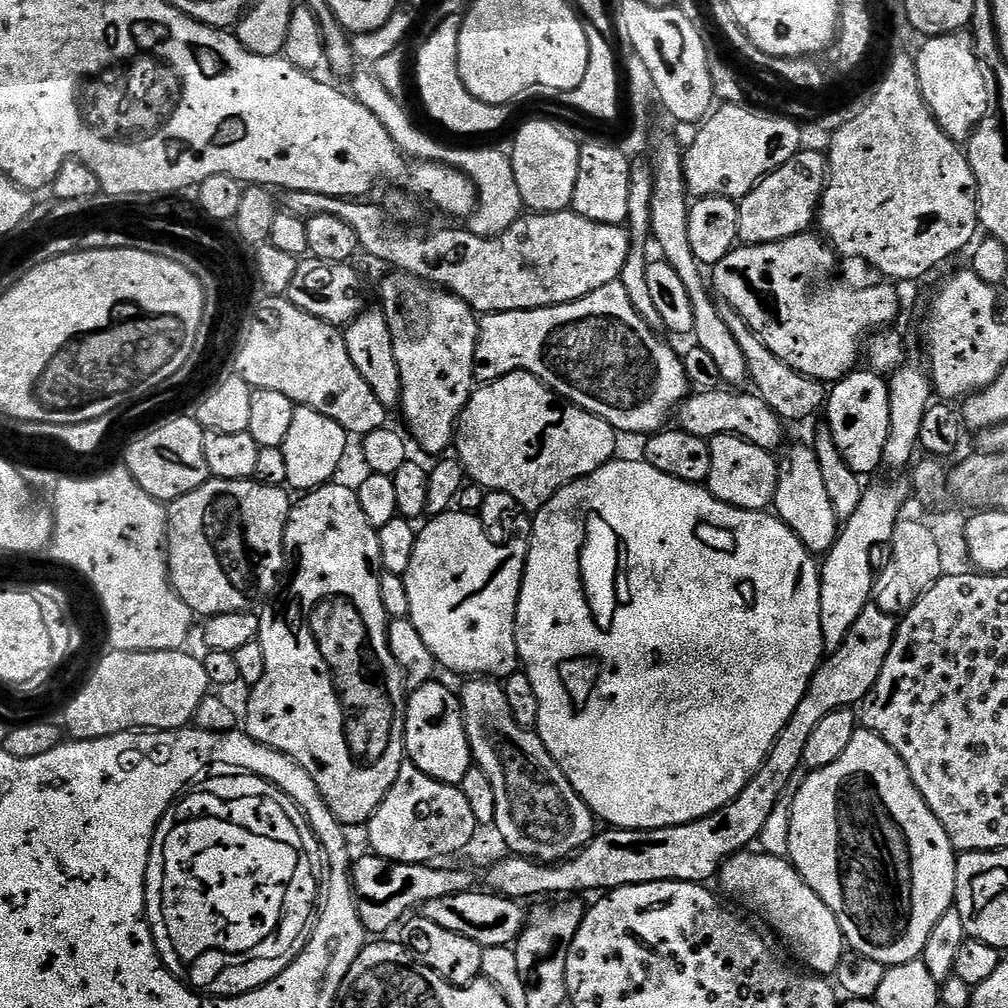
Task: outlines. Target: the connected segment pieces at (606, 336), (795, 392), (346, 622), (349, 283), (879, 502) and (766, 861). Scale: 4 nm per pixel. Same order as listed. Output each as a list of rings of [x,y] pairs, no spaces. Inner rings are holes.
[[[619,280],[610,282],[606,286],[602,286],[598,290],[594,290],[590,294],[586,294],[582,298],[578,298],[569,304],[555,304],[549,308],[531,308],[525,312],[489,312],[481,315],[479,321],[480,333],[476,339],[474,370],[476,371],[476,380],[479,381],[480,384],[489,384],[491,380],[497,380],[514,371],[528,372],[532,376],[537,376],[539,380],[541,380],[547,388],[552,389],[557,396],[562,396],[571,404],[577,404],[582,410],[586,410],[598,418],[610,422],[610,426],[615,428],[617,433],[644,432],[643,434],[651,434],[661,431],[661,429],[669,423],[667,420],[670,419],[671,416],[673,419],[674,413],[690,395],[690,385],[686,378],[686,370],[684,369],[684,361],[681,353],[679,351],[676,353],[666,341],[659,340],[659,338],[656,337],[659,336],[657,329],[649,326],[638,314],[638,310],[634,310],[634,306],[630,303],[630,298],[626,294],[626,286],[622,286]]]
[[[720,302],[717,303],[716,309],[718,314],[722,314],[722,322],[726,322],[726,326],[730,326],[730,334],[734,334],[738,347],[742,349],[742,355],[746,357],[748,379],[755,395],[760,396],[762,402],[766,402],[766,406],[770,406],[770,410],[774,410],[774,414],[779,416],[781,421],[808,420],[819,408],[821,411],[825,407],[826,388],[821,381],[810,378],[806,374],[786,366],[786,362],[779,360],[760,341],[758,334],[754,330],[750,330],[750,326],[746,326],[746,318],[742,318],[742,314],[738,314],[738,310],[734,310],[734,306]]]
[[[329,482],[323,484],[320,488],[316,488],[313,492],[303,493],[293,503],[288,521],[286,522],[286,534],[284,535],[284,558],[286,561],[286,583],[283,585],[282,591],[275,597],[276,604],[280,608],[268,608],[265,612],[259,613],[260,617],[260,635],[258,637],[262,650],[266,653],[266,674],[262,674],[262,682],[251,685],[248,696],[248,713],[243,713],[242,728],[247,732],[250,738],[254,738],[258,742],[262,742],[266,746],[270,746],[274,750],[278,750],[282,754],[286,754],[294,762],[298,762],[298,766],[302,766],[302,770],[306,770],[306,774],[310,774],[310,778],[314,778],[314,786],[318,786],[318,790],[322,794],[322,798],[326,798],[326,806],[330,806],[330,810],[334,810],[334,818],[338,818],[340,823],[345,826],[351,824],[367,825],[368,820],[374,814],[374,810],[378,810],[378,806],[386,798],[386,794],[390,790],[390,786],[394,786],[394,778],[398,778],[398,770],[406,762],[406,753],[404,751],[404,705],[406,703],[406,685],[404,683],[404,671],[398,666],[398,662],[394,658],[394,654],[390,654],[390,642],[388,641],[388,621],[390,617],[386,609],[383,608],[382,594],[380,593],[380,576],[377,569],[380,568],[380,559],[382,558],[382,550],[378,550],[378,529],[370,526],[370,522],[366,518],[366,514],[362,514],[362,502],[358,502],[358,494],[356,488],[350,486],[347,488],[344,484],[336,484],[337,482]]]
[[[301,259],[298,274],[294,274],[294,279],[290,282],[286,299],[303,312],[314,314],[314,318],[325,320],[343,330],[355,322],[366,307],[364,280],[360,277],[359,270],[352,267],[351,263],[339,264],[333,260]]]
[[[907,479],[888,480],[885,484],[868,484],[862,494],[862,502],[858,502],[858,510],[850,514],[850,518],[843,521],[842,527],[836,533],[834,546],[823,557],[820,564],[820,617],[822,618],[822,638],[828,652],[838,650],[850,634],[850,626],[858,622],[858,614],[866,610],[866,606],[872,600],[872,585],[874,583],[874,568],[872,572],[872,551],[875,548],[891,545],[894,526],[902,519],[900,512],[904,503],[910,500],[910,484]]]
[[[745,850],[730,857],[719,870],[718,881],[724,887],[728,896],[741,896],[752,908],[757,908],[770,923],[776,927],[776,932],[800,955],[800,960],[805,964],[805,969],[819,974],[825,978],[835,973],[838,962],[843,958],[846,945],[842,926],[838,926],[838,918],[834,918],[834,910],[814,894],[814,890],[800,876],[798,869],[783,856],[768,856],[759,850]]]

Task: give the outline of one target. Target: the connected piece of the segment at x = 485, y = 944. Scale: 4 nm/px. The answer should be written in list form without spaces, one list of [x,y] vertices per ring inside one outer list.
[[[473,890],[434,898],[423,904],[422,915],[437,926],[442,926],[442,930],[454,930],[454,934],[462,934],[462,938],[478,942],[483,949],[515,945],[524,929],[525,905],[519,900],[510,899],[509,896],[501,896],[491,890],[483,891]]]

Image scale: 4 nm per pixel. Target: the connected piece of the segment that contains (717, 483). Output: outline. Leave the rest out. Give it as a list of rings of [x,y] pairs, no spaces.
[[[741,436],[711,437],[710,474],[706,487],[722,502],[755,512],[765,511],[775,501],[779,477],[778,460],[773,453],[754,446]]]

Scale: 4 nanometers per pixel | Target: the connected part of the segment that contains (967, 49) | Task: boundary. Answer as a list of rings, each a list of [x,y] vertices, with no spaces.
[[[967,31],[951,32],[945,36],[930,36],[923,41],[920,53],[915,53],[918,86],[922,86],[922,98],[930,106],[938,126],[951,140],[967,142],[972,132],[988,114],[988,91],[982,66],[972,46]]]

